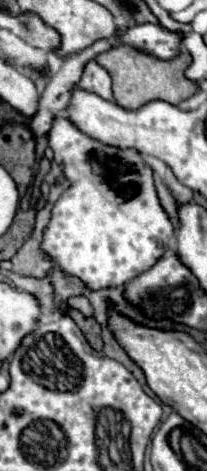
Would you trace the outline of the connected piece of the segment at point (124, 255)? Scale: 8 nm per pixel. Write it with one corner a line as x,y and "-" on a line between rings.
64,118
54,120
48,140
50,148
54,150
56,164
68,176
72,186
60,196
52,210
52,218
44,230
44,238
40,244
42,252
62,270
80,278
94,290
116,288
152,268
162,256
168,240
174,236
174,226
170,224
158,202
150,166
144,164
136,150
120,150
92,140

